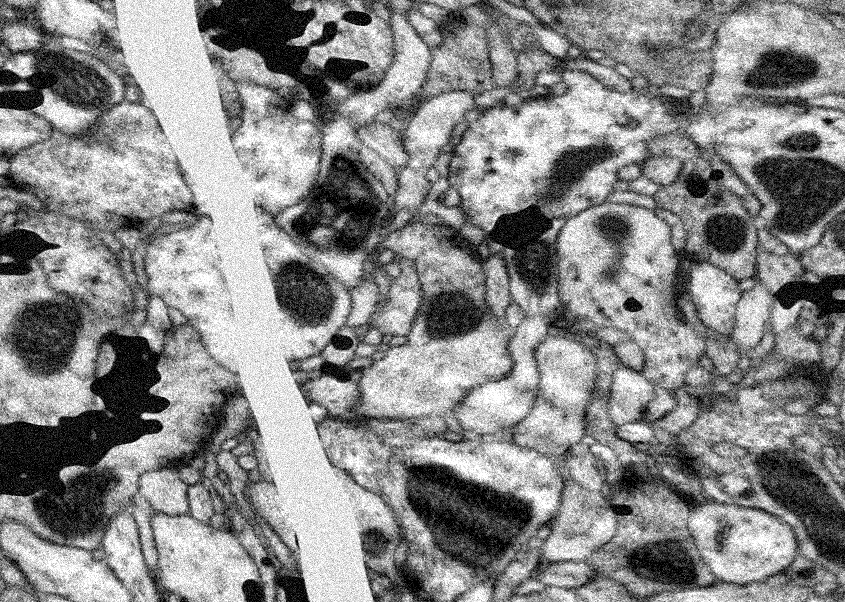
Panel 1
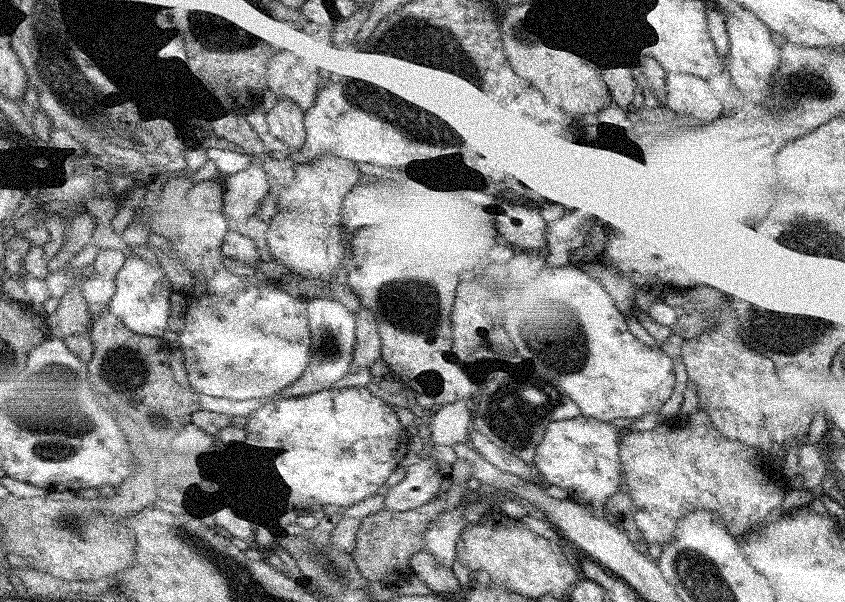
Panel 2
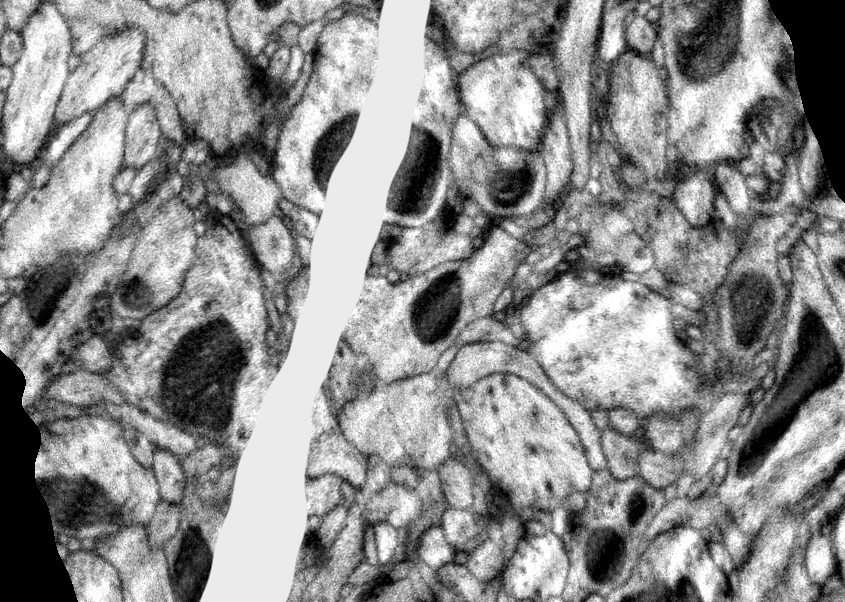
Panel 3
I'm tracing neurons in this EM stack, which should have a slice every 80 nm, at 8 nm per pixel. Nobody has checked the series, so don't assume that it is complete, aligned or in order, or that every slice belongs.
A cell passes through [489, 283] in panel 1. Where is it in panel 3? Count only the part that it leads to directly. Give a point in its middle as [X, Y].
[483, 328]

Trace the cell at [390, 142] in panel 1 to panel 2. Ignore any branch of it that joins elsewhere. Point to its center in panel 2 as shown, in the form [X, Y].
[593, 534]

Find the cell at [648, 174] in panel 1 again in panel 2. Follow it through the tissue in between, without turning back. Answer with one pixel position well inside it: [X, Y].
[193, 441]

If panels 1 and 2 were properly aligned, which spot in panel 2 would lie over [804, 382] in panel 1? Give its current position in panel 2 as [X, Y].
[56, 207]

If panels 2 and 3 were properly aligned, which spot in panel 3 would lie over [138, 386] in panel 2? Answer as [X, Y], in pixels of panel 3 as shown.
[609, 539]

